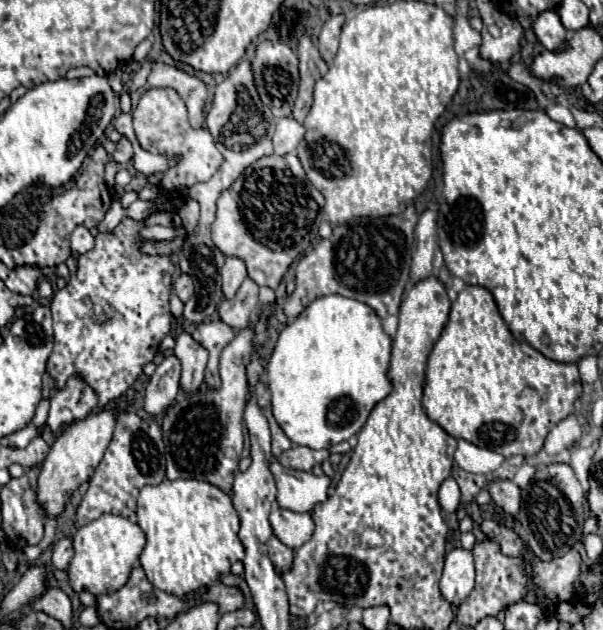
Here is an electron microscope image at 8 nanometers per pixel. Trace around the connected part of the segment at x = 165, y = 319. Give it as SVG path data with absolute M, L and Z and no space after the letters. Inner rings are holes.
M124 217L120 225L110 233L98 233L96 247L78 259L78 273L72 273L68 285L60 289L52 299L54 317L54 351L48 359L46 373L52 379L54 389L64 389L70 377L80 377L98 395L98 407L104 409L142 375L146 363L158 353L160 341L170 335L172 313L172 273L176 265L170 255L148 255L140 251L146 241L138 241L138 233L146 227L144 221Z

